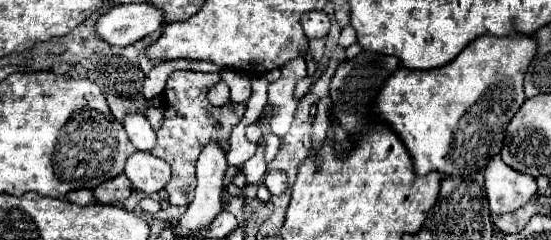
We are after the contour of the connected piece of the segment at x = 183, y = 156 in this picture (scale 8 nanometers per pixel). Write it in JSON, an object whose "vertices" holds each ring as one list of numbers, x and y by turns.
{"vertices":[[173,71,167,79,163,99,163,125,157,129,157,145,149,151,155,157,165,159,171,169,173,177,167,183,169,203,171,205,189,205,193,191,195,191,195,163,199,153,207,143,217,143,225,153,229,151,229,137,233,127,243,119,245,105,229,103,223,107,213,107,207,101,207,93,221,81,217,73,193,73,193,71]]}

